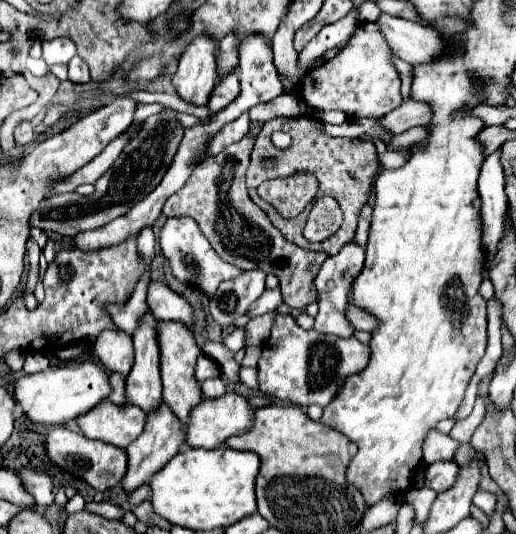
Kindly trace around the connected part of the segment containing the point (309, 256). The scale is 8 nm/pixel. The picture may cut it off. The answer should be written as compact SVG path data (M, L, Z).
M244 137L242 141L226 147L222 153L206 157L206 161L202 161L202 165L192 171L186 185L168 197L162 213L164 217L192 217L222 261L242 271L260 269L264 273L274 273L280 281L286 305L292 309L304 309L308 303L316 301L312 281L328 255L306 251L288 243L284 235L278 233L278 229L270 223L266 213L262 213L262 209L248 197L244 175L250 163L252 147L254 141Z

